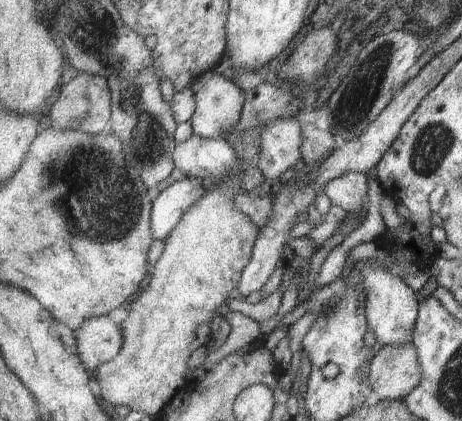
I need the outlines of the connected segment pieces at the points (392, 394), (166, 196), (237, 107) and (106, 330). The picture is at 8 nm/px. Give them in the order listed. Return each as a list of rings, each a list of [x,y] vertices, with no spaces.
[[[413,342],[382,347],[370,364],[372,389],[383,401],[403,401],[422,384],[423,377]]]
[[[187,178],[172,187],[165,189],[154,201],[152,206],[151,230],[154,240],[165,241],[173,232],[184,212],[191,208],[197,199],[208,189],[211,181]]]
[[[206,72],[200,76],[191,86],[196,96],[196,111],[191,120],[193,134],[206,139],[218,139],[235,129],[242,119],[244,109],[244,93],[239,86],[233,84],[233,80],[223,77],[223,75]]]
[[[107,315],[87,319],[75,331],[78,340],[79,356],[89,373],[103,363],[111,362],[123,346],[123,334],[120,325],[117,326]]]

